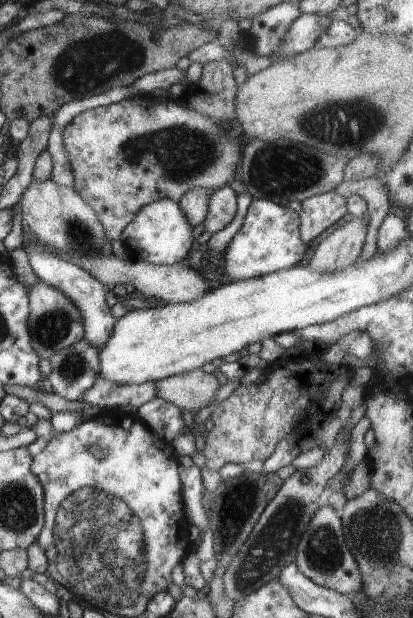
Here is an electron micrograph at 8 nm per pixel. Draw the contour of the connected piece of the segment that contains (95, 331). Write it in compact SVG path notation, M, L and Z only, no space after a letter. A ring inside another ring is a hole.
M24 232L22 240L22 248L28 255L29 265L32 267L33 273L40 281L53 286L56 290L62 291L78 307L83 324L83 338L86 339L88 344L97 348L98 352L98 349L103 347L108 340L116 322L115 316L111 313L111 308L104 301L107 287L80 267L67 263L54 253L48 253L38 245L35 245L31 242L31 237Z

